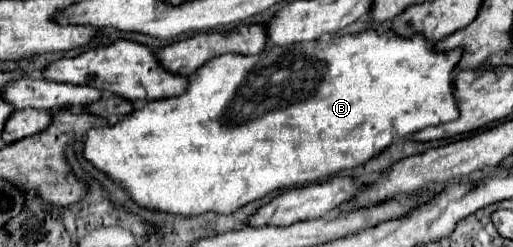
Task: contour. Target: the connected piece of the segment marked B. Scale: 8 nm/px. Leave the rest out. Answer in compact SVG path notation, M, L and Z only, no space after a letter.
M365 30L359 34L345 34L345 36L331 36L327 40L315 40L315 42L303 42L303 44L293 44L287 48L269 48L267 52L261 52L257 56L239 56L239 54L223 54L215 56L215 60L209 60L195 72L195 76L189 76L187 90L181 96L173 98L161 98L161 100L151 100L145 102L141 108L135 108L131 114L127 114L121 122L113 126L95 126L87 132L85 144L83 144L83 158L93 164L97 170L107 174L137 206L147 208L147 210L157 210L157 212L169 212L169 214L179 214L185 218L191 216L203 216L207 212L215 214L231 214L245 206L247 202L259 200L279 188L293 188L295 184L311 184L319 182L321 178L335 176L343 170L351 170L355 166L365 164L373 156L381 154L385 148L391 146L393 138L397 136L409 136L421 128L427 126L437 126L449 120L455 120L459 116L459 108L455 98L451 96L451 76L455 72L455 66L461 58L459 50L443 52L437 54L431 50L431 42L423 40L423 36L411 36L411 38L401 38L391 32L385 32L383 36L375 34L375 30Z

